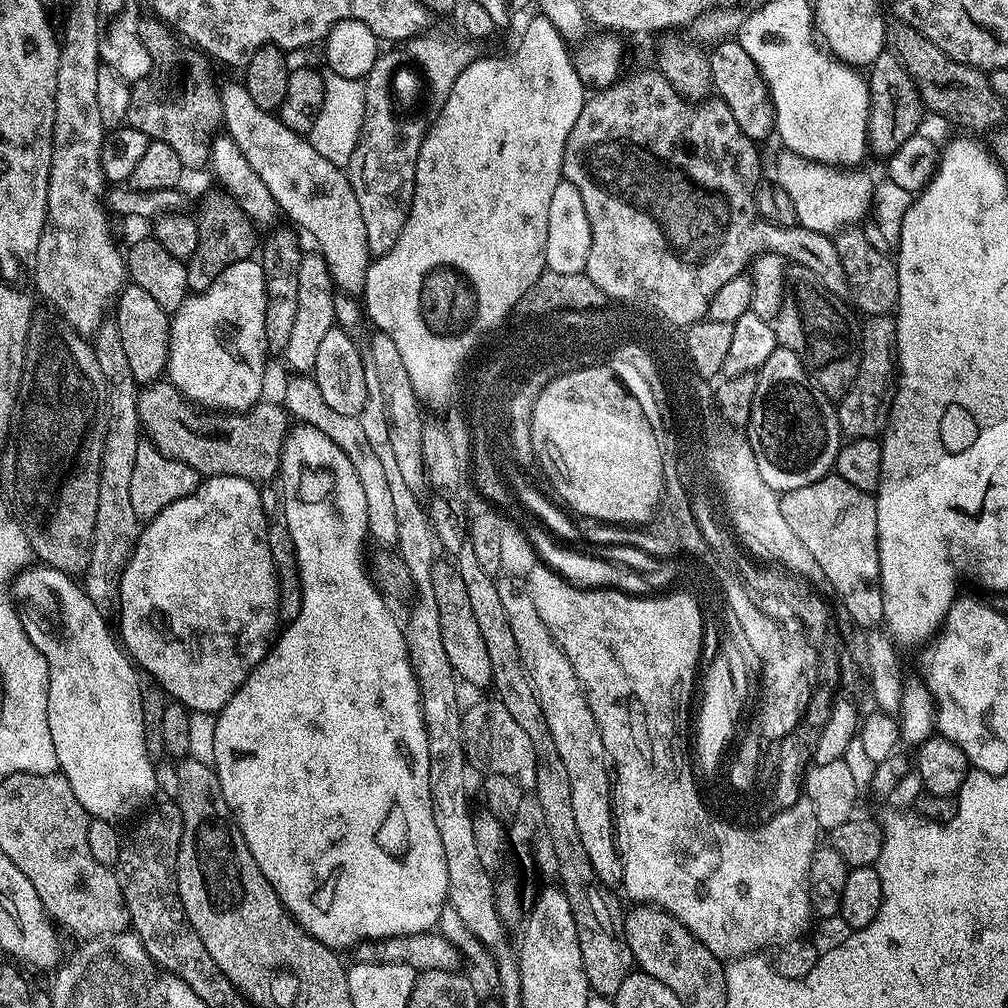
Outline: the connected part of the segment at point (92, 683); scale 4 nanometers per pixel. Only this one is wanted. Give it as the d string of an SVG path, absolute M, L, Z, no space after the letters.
M29 566L13 577L10 591L22 630L26 630L26 638L30 638L38 654L46 658L48 721L50 738L54 738L54 754L58 754L59 771L70 782L74 798L82 802L89 817L120 822L135 808L143 809L143 804L158 792L156 764L152 763L146 752L142 694L139 693L141 677L136 677L137 669L133 661L118 643L113 629L112 632L108 629L100 613L103 612L101 605L95 604L73 577L47 566Z

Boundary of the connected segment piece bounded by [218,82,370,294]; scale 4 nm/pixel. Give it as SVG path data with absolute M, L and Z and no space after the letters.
M243 83L228 84L219 89L220 105L222 106L222 128L230 139L242 150L242 155L250 166L262 178L266 190L274 194L274 202L281 213L284 212L304 232L312 235L317 244L319 255L328 263L328 270L333 283L350 294L364 291L366 270L370 263L370 253L366 242L366 222L362 222L362 209L358 206L358 198L354 198L354 190L348 181L348 173L341 165L326 162L318 150L301 133L290 130L280 120L279 115L262 110L254 103L254 98L244 89Z

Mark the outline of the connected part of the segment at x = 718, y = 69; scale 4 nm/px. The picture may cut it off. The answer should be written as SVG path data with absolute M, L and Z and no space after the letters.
M729 38L721 40L707 53L710 64L710 78L715 95L730 108L734 114L734 122L742 129L753 142L761 142L774 132L774 117L772 101L756 71L752 60L742 50L739 39Z

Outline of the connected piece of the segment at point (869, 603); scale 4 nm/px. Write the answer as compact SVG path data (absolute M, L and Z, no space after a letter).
M835 474L823 476L818 482L810 482L810 486L798 486L798 490L790 490L780 496L782 515L790 525L790 530L798 534L800 547L810 550L810 559L822 566L822 574L830 582L834 596L840 599L848 616L860 628L872 628L884 624L884 595L880 585L880 543L878 542L878 510L873 493L858 490L858 486L850 486Z

